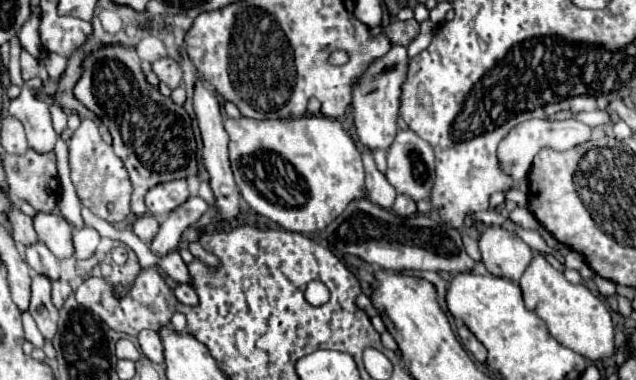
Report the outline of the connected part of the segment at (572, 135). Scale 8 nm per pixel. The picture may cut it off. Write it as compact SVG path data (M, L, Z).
M533 118L533 120L525 120L521 124L517 124L501 142L497 148L497 158L499 158L499 166L501 170L513 178L513 184L517 186L519 180L525 178L525 174L531 168L531 162L535 158L535 154L543 148L553 148L557 152L565 152L571 150L583 142L587 142L591 136L591 128L585 126L583 122L571 118L571 120L549 120L549 118Z

